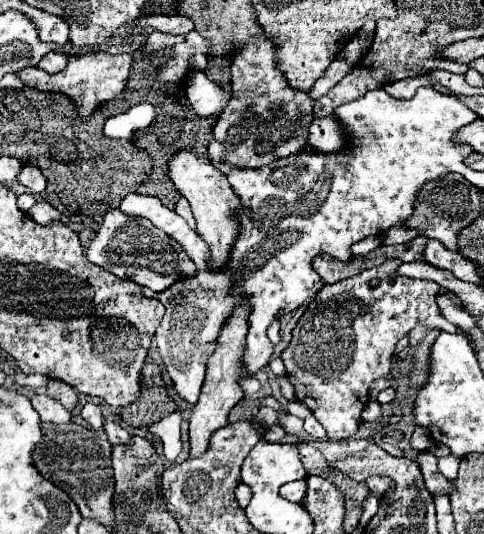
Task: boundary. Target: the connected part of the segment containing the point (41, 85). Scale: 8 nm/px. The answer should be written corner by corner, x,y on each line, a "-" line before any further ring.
89,51
89,53
73,53
73,55
69,55
67,67
61,73
55,73
55,75
49,75
45,71
37,69
37,67
27,67
27,69
19,71
17,75
27,87
67,95
75,103
75,113
81,119
85,119
97,107
101,107
103,103
115,99
125,89
131,63
133,63
133,53
111,55
111,53
105,53
105,51
97,51
97,53

